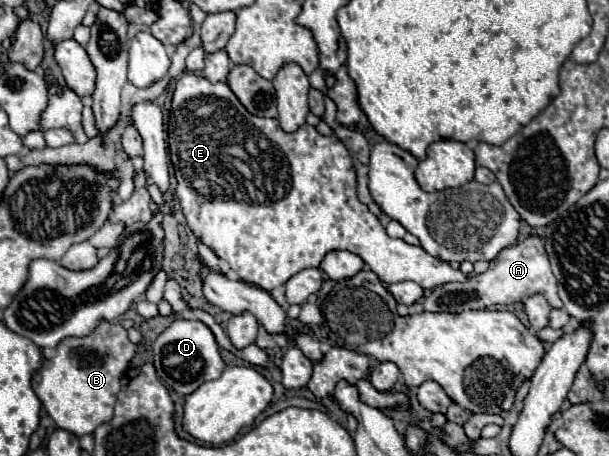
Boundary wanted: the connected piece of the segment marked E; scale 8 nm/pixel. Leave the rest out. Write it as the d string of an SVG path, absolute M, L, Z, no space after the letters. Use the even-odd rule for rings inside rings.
M183 73L175 85L169 117L169 153L177 177L177 197L187 225L209 245L217 257L229 261L241 281L271 291L287 283L307 267L319 267L329 251L345 249L363 257L365 265L385 283L411 279L423 289L433 289L451 281L467 281L447 261L431 257L423 247L391 239L379 219L357 199L355 167L345 145L335 137L323 137L315 127L305 125L295 133L283 133L277 119L251 115L233 95L227 83L209 83L197 73ZM255 143L271 159L255 159Z

